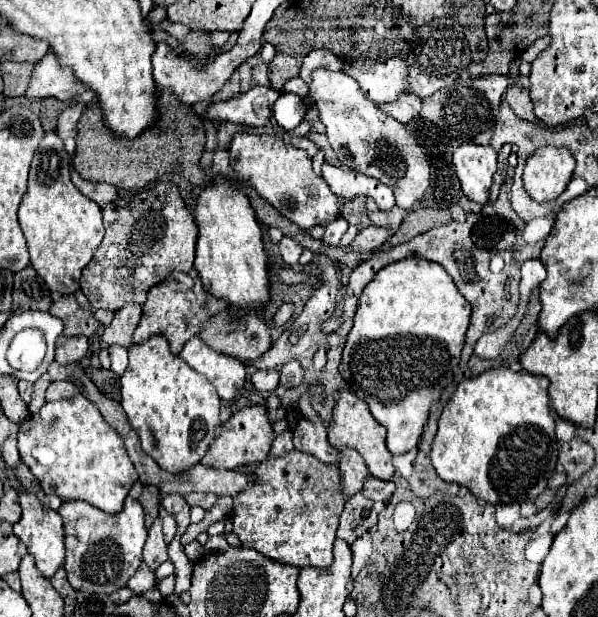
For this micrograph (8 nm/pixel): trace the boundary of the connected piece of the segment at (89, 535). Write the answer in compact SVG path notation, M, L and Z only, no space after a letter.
M126 497L124 509L116 515L108 515L86 501L64 501L58 515L64 521L64 569L68 571L70 585L76 591L96 595L108 595L126 587L128 579L142 563L142 547L148 535L142 505L136 499Z

